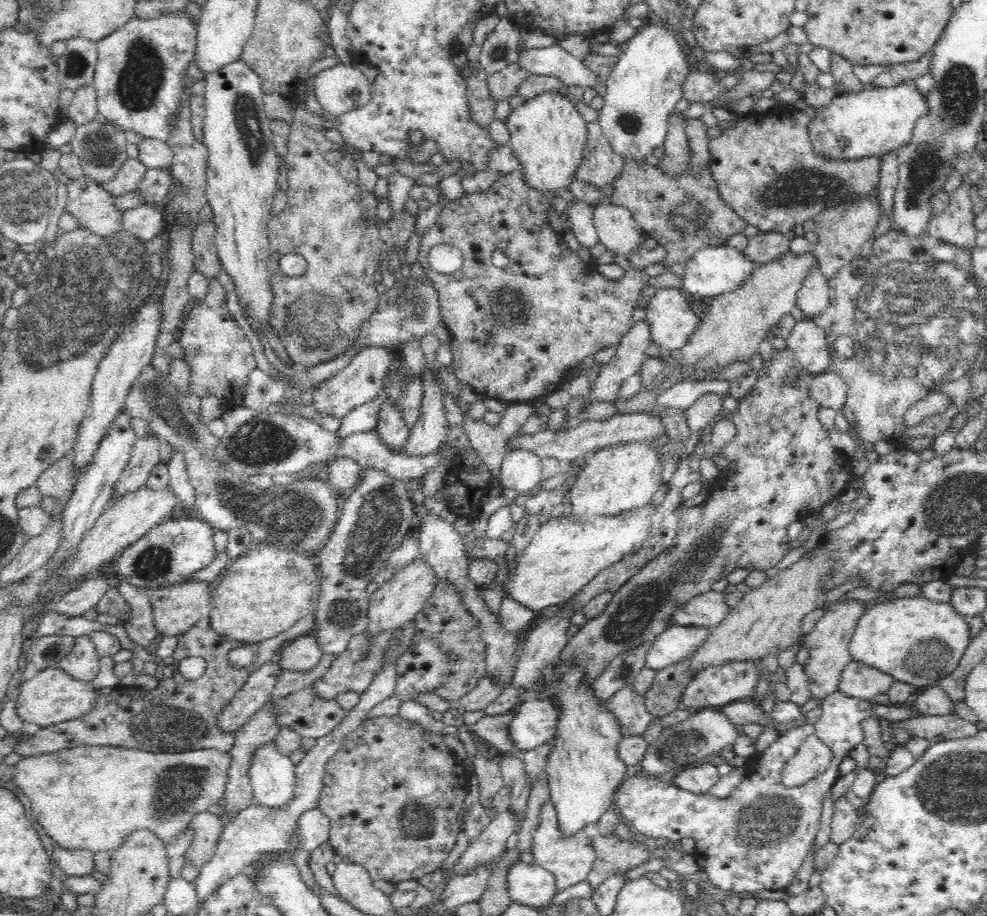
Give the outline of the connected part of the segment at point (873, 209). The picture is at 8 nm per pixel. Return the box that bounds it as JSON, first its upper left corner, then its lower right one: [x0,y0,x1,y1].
[813,188,883,278]

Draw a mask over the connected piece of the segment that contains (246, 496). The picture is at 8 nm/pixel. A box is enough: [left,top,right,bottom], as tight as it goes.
[124,365,341,558]

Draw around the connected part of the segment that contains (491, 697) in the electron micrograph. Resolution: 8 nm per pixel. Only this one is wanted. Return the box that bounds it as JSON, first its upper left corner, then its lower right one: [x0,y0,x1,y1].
[451,675,502,714]

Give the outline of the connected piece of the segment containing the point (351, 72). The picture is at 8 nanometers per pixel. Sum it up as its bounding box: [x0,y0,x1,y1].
[314,62,372,117]

